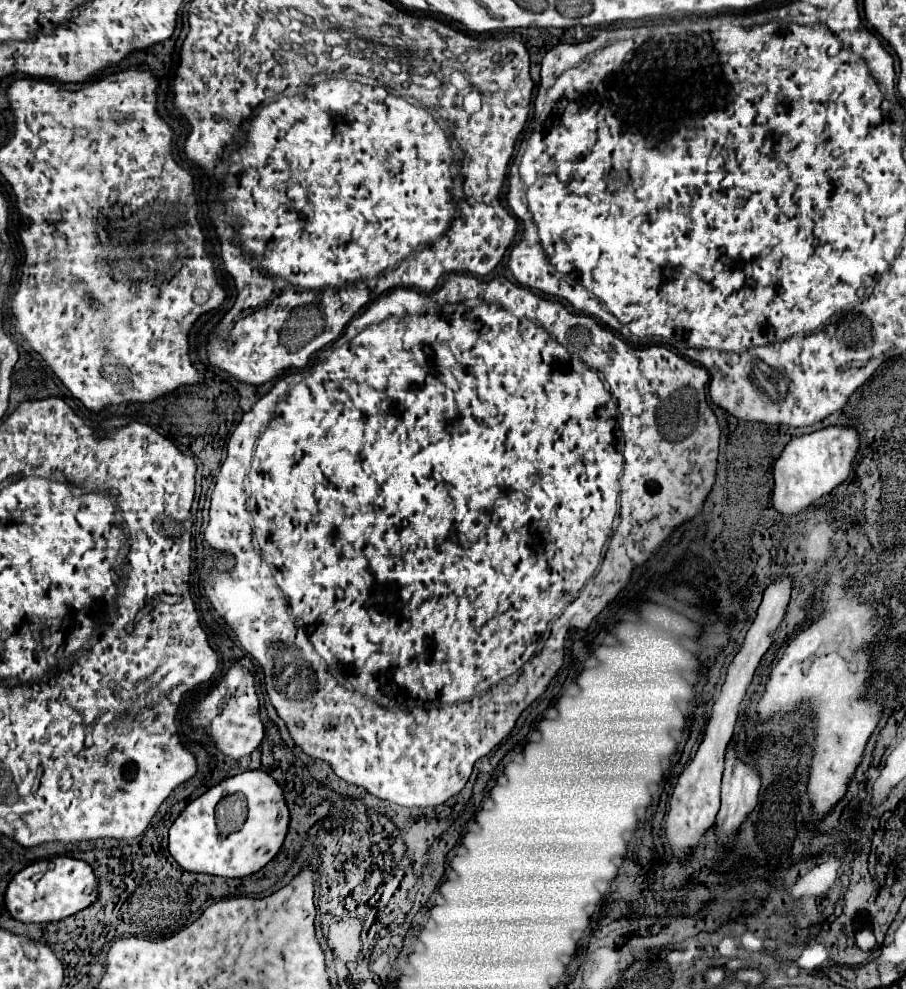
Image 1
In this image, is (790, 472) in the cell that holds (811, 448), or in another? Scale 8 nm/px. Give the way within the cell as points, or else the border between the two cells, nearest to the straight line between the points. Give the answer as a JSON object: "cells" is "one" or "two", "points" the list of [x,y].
{"cells":"one","points":[[803,462]]}

